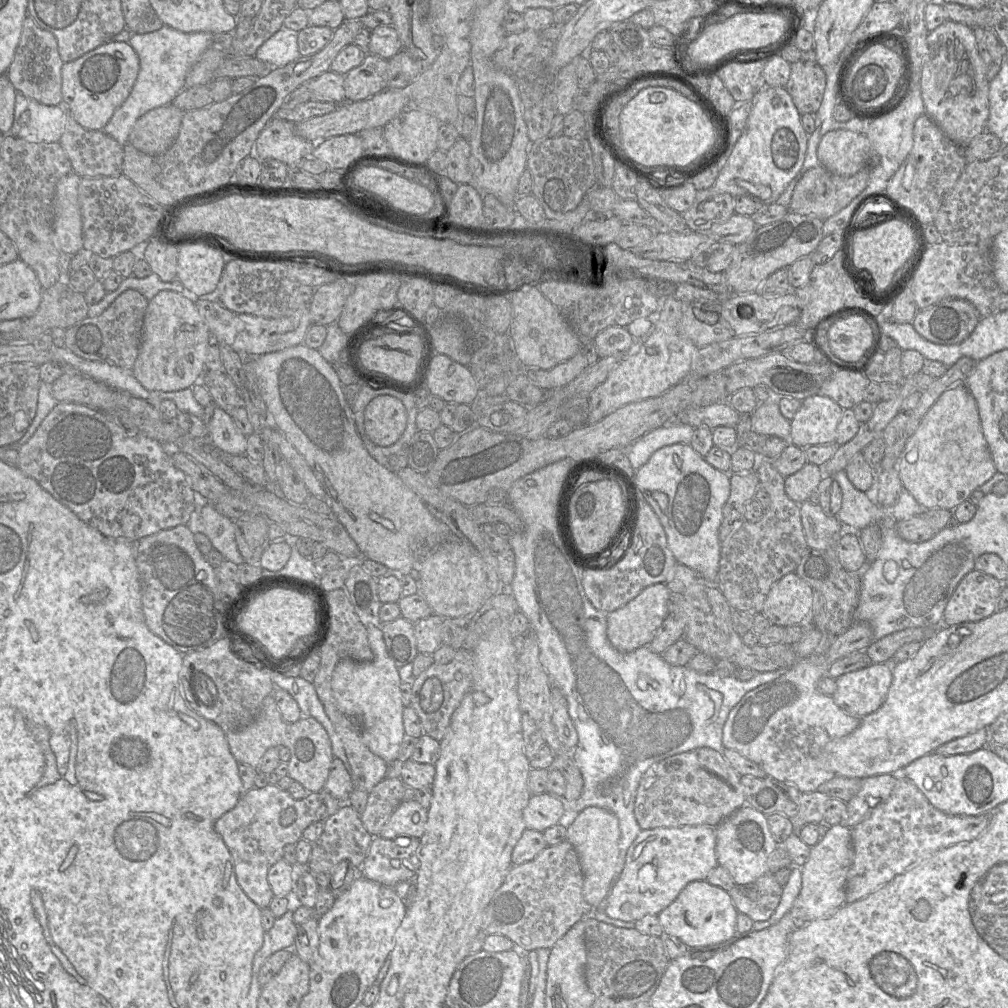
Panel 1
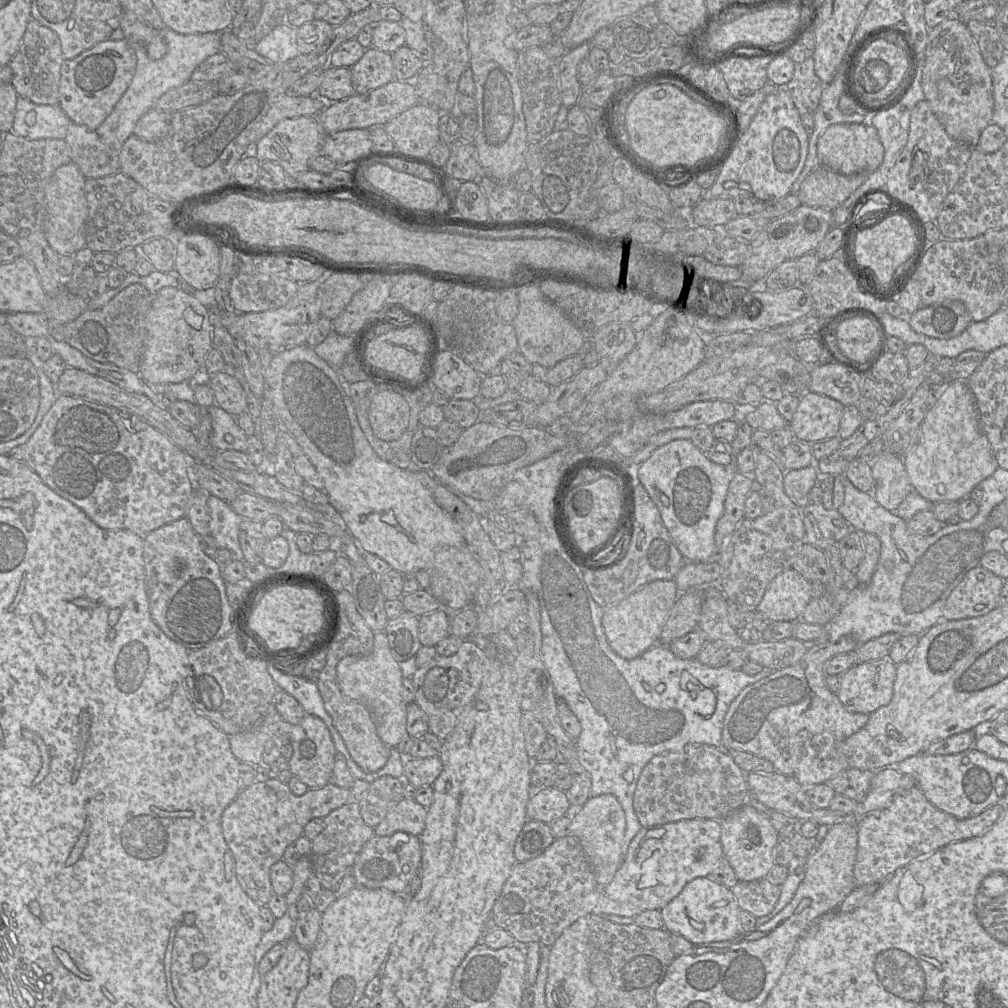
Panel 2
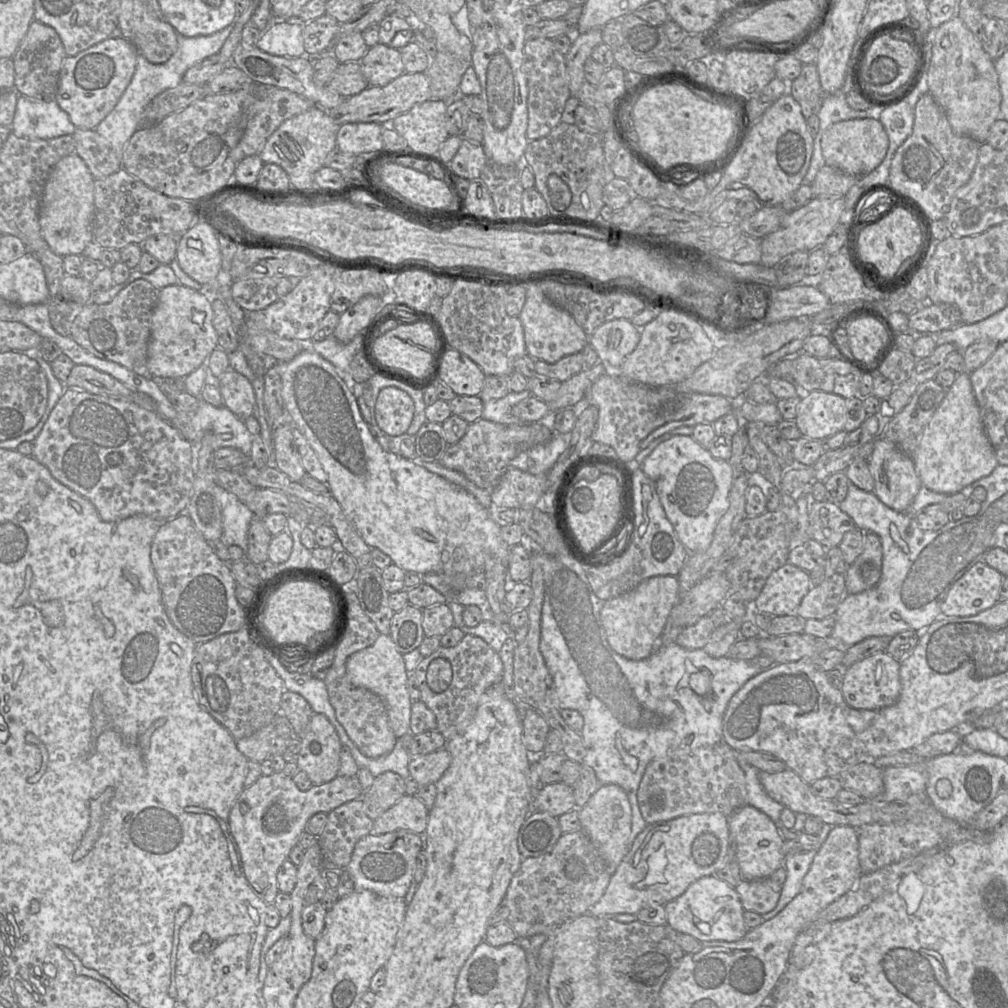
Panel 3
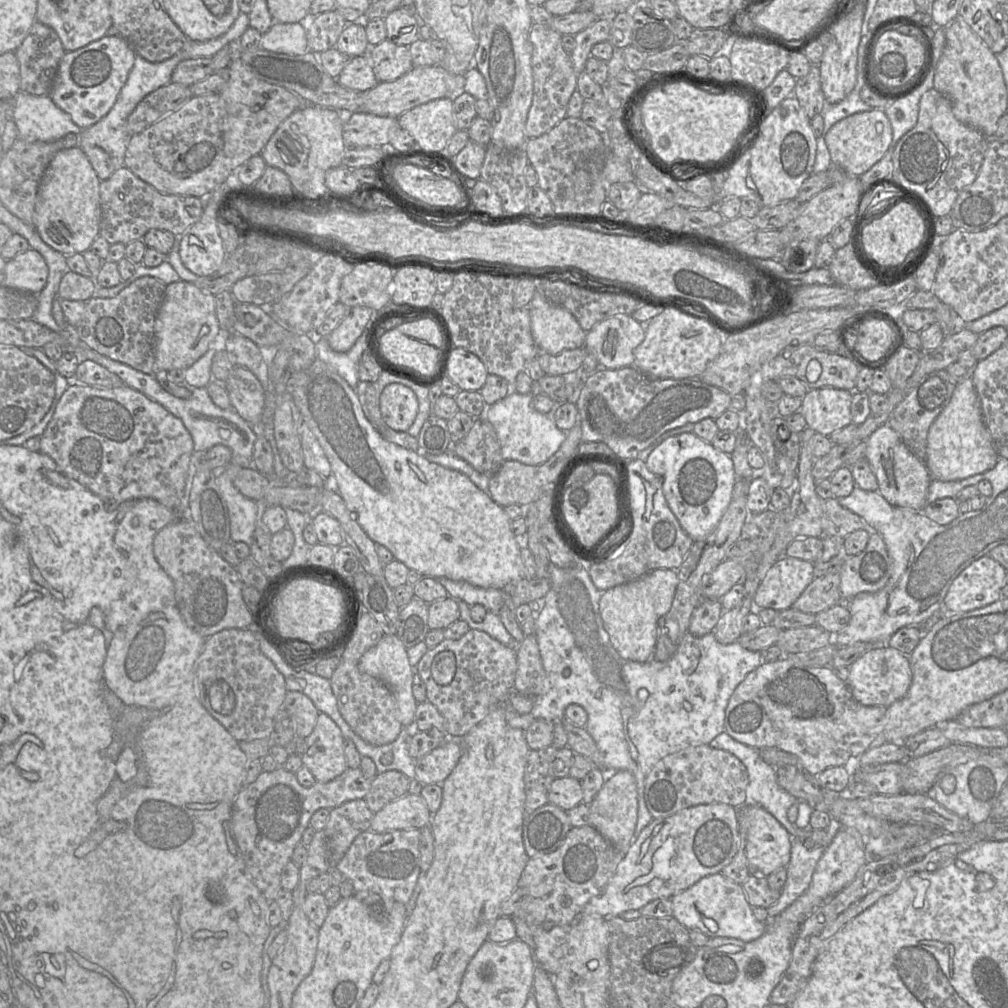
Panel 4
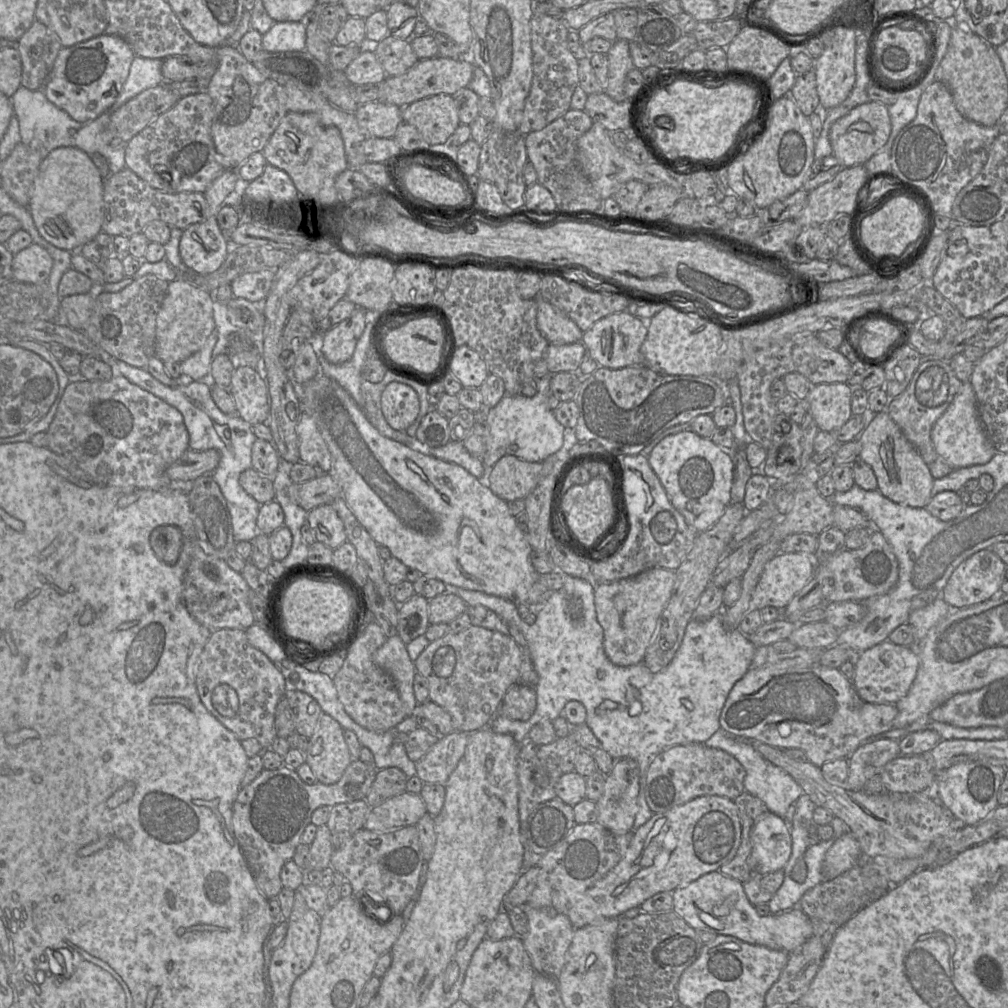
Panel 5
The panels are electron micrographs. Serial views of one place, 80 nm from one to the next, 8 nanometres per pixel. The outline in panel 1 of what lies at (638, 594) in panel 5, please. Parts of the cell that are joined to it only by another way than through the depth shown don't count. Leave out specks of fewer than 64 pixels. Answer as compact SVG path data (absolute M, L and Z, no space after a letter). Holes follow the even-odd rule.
M666 583L646 587L624 606L607 614L607 637L611 645L620 652L628 653L652 641L656 630L669 614L672 593Z

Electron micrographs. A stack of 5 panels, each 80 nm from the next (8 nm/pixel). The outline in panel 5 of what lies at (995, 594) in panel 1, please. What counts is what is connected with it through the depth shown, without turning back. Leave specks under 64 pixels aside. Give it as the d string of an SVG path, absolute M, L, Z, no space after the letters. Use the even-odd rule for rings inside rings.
M982 549L953 571L941 597L951 609L987 601L1000 591L1006 567L992 549Z

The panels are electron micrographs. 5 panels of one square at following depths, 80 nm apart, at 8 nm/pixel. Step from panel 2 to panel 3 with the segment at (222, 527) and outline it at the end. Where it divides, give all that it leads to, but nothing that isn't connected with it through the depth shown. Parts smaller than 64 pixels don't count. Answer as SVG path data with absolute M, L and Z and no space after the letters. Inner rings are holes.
M217 484L215 495L220 502L223 518L223 534L220 540L228 546L240 547L246 556L248 529L255 515L235 494Z

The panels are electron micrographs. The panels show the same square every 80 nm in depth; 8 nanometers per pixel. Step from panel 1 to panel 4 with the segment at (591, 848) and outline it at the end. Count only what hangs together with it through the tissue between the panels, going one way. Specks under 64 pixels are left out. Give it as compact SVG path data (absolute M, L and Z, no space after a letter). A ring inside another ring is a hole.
M619 770L607 774L607 779L589 804L590 825L594 827L616 850L626 854L631 846L638 815L637 783L632 773Z

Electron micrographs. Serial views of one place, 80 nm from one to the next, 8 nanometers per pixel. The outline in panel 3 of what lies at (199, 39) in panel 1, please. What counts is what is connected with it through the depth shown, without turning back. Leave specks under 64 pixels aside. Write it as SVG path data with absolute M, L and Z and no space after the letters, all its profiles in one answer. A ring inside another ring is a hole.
M233 24L228 25L226 28L224 28L223 30L216 32L214 34L211 35L199 35L199 36L195 36L195 37L185 37L183 35L179 35L178 34L178 48L175 51L175 53L170 57L170 59L163 63L163 64L152 64L150 63L141 53L137 54L137 62L136 62L136 69L134 72L134 75L131 79L131 82L129 83L128 87L126 88L126 90L124 91L123 95L121 96L121 98L119 99L118 103L116 104L115 108L108 114L108 116L95 128L95 131L102 136L110 145L111 149L114 151L114 153L116 154L117 158L121 161L121 166L122 166L122 157L123 157L123 153L125 150L125 147L127 145L127 143L129 142L130 138L132 137L132 135L141 127L143 126L143 113L146 109L146 107L151 103L151 101L158 96L159 94L161 94L162 92L164 92L165 90L174 88L176 86L178 86L182 81L183 81L183 76L185 74L185 72L191 68L192 66L194 66L195 64L203 61L204 59L213 56L213 55L217 55L222 46L224 45L225 41L228 39L228 37L230 36L230 33L232 31L233 28Z

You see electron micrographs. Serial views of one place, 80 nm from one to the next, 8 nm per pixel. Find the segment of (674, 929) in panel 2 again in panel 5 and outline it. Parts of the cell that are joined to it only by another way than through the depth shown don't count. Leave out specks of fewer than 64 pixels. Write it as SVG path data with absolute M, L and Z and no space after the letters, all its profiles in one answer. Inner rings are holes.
M719 870L707 873L673 892L673 911L695 930L733 936L753 945L792 953L813 934L811 919L798 907L765 917L758 915L744 892L743 883Z

